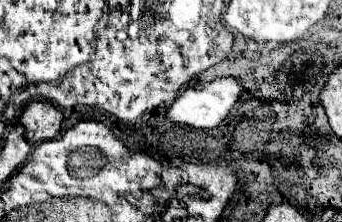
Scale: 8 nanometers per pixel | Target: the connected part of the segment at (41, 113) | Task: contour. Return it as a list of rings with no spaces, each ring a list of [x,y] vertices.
[[[30,101],[20,115],[20,123],[24,125],[26,139],[28,143],[34,145],[54,139],[60,133],[62,119],[64,115],[52,103],[46,101]]]

